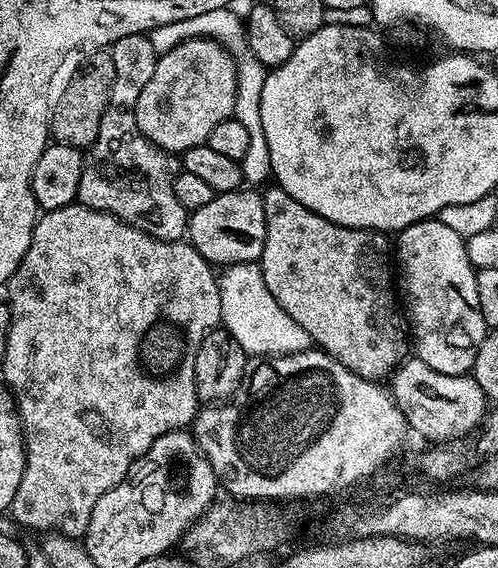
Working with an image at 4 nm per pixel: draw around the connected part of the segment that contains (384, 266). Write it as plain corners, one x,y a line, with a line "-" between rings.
277,186
267,187
262,192
262,201
266,215
266,237
260,274
264,278
264,286
272,290
272,298
280,302
296,326
304,326
311,341
321,351
327,352
332,359
360,378
373,382
385,381
408,356
408,328
403,313
402,316
398,313
398,300
394,297
395,281
394,284
390,281
392,244
386,241
389,240
387,233
328,222
328,218
320,218
320,214
308,210
308,206
300,206
292,194

